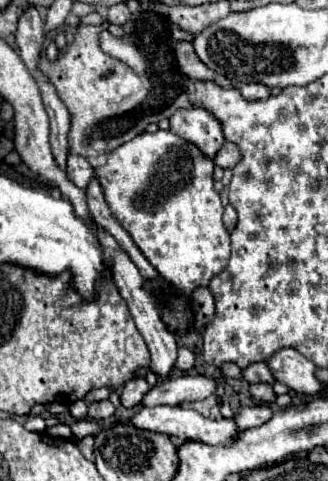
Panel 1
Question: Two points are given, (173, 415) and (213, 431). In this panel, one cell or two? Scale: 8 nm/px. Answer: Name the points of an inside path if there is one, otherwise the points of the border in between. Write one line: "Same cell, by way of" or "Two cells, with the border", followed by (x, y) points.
Same cell, by way of (213, 430)

